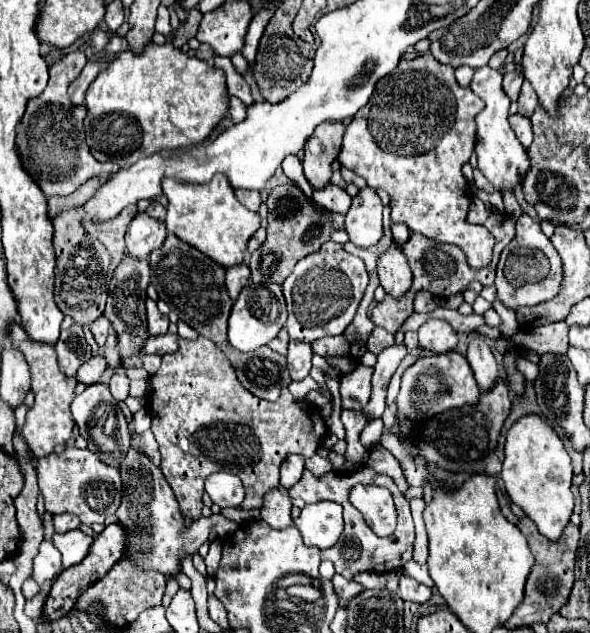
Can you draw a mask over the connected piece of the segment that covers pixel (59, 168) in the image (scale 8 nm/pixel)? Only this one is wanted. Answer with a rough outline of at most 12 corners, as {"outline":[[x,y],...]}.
{"outline":[[66,53],[16,127],[22,167],[46,197],[118,169],[92,157]]}

